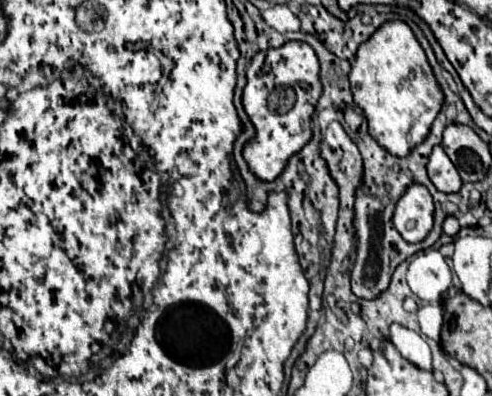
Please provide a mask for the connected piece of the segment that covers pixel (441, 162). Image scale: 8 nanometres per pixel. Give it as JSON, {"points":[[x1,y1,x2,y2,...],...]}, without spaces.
{"points":[[436,145,432,149,426,169,428,169,430,181,436,185,438,191,456,193,460,189,460,185,462,185,460,175,440,145]]}

